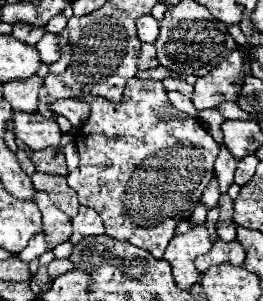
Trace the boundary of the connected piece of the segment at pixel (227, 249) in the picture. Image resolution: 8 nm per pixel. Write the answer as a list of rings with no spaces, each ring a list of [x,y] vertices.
[[[216,239],[214,247],[206,255],[196,257],[194,263],[196,263],[196,269],[200,273],[206,271],[210,265],[216,265],[216,263],[230,263],[230,265],[240,267],[244,263],[244,249],[238,241],[224,243],[222,239]]]

